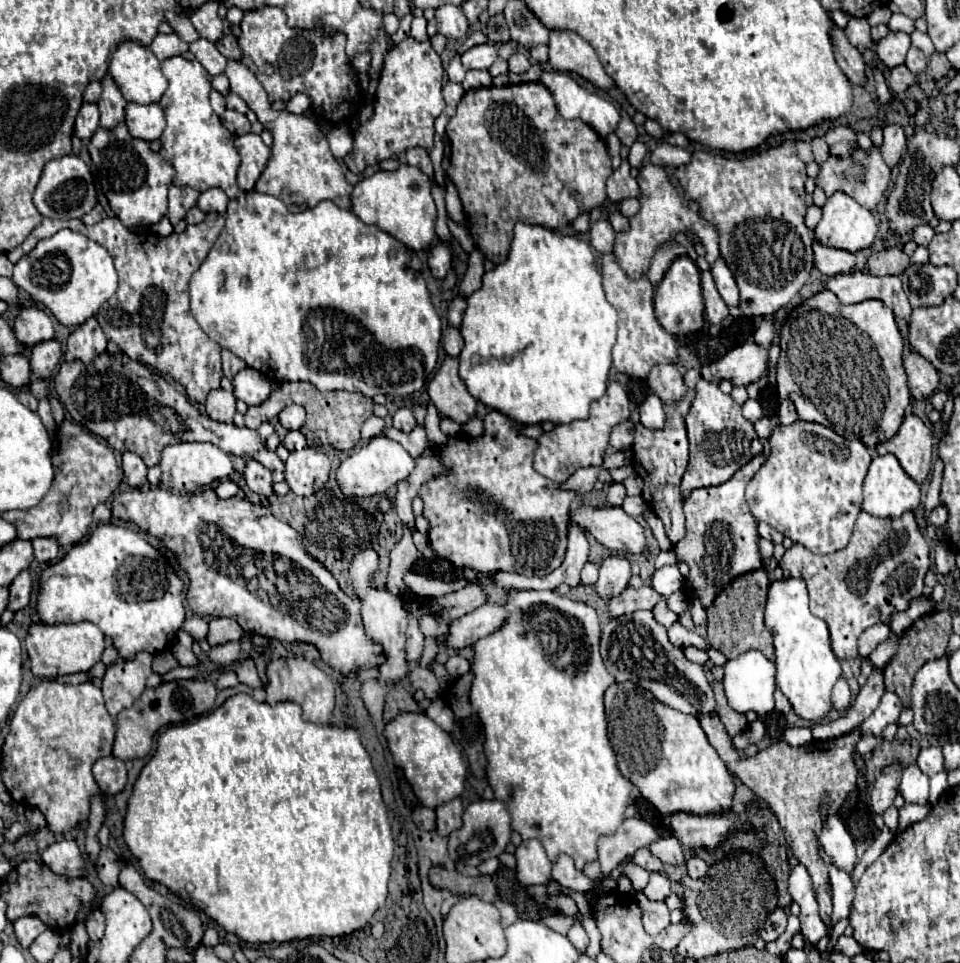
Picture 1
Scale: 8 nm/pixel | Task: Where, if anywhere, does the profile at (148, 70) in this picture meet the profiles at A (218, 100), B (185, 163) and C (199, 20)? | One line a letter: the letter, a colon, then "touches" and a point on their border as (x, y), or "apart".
A: apart
B: touches (166, 80)
C: apart

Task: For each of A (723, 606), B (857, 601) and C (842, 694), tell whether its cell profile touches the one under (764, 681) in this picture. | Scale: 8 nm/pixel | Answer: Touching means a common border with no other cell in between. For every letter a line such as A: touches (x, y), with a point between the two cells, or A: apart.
A: touches (752, 649)
B: apart
C: apart

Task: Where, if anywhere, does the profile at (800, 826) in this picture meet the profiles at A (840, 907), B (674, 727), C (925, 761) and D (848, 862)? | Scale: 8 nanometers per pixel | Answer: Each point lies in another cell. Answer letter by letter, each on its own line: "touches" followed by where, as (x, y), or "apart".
A: touches (827, 879)
B: touches (714, 748)
C: apart
D: touches (820, 815)

